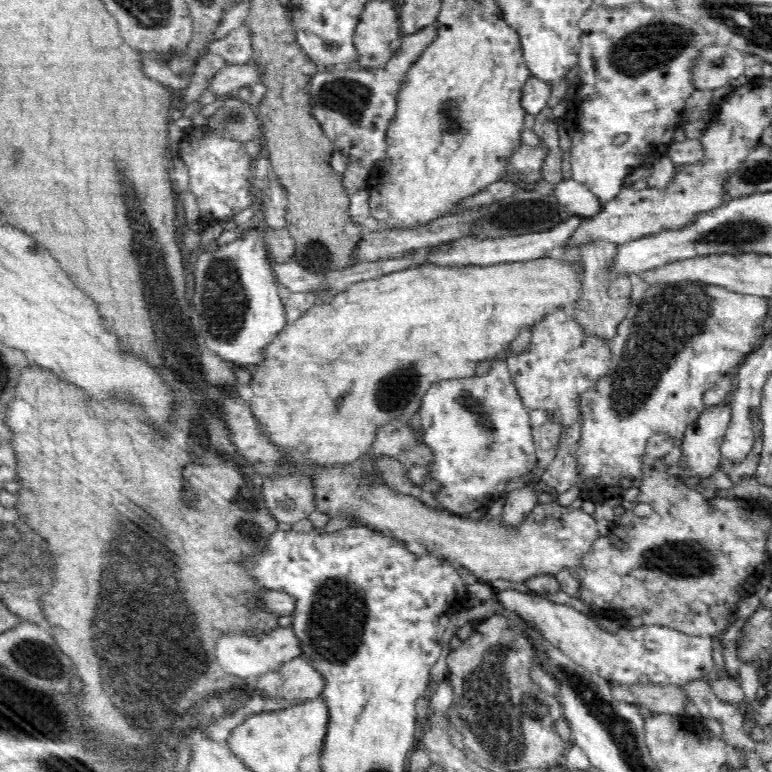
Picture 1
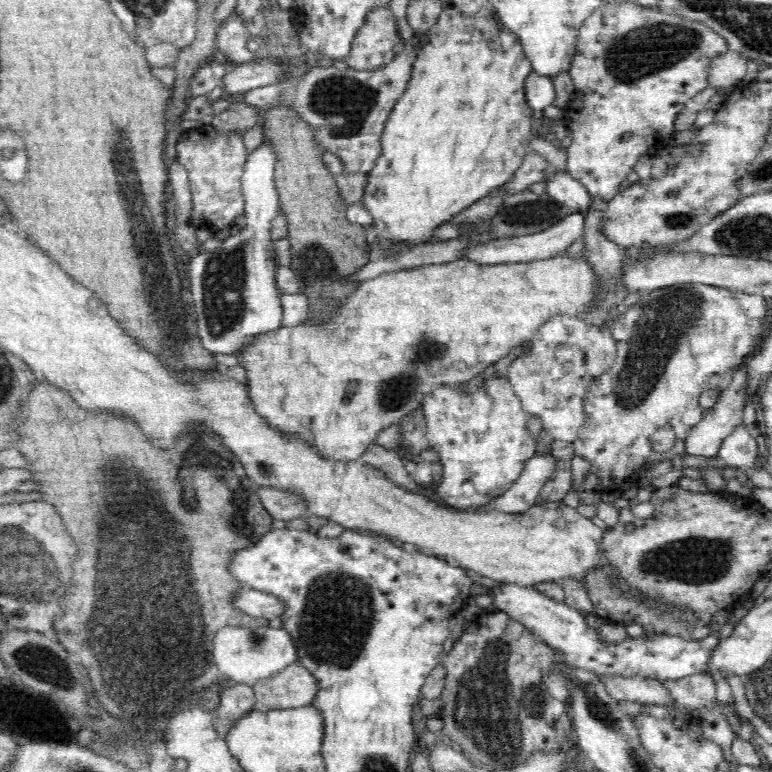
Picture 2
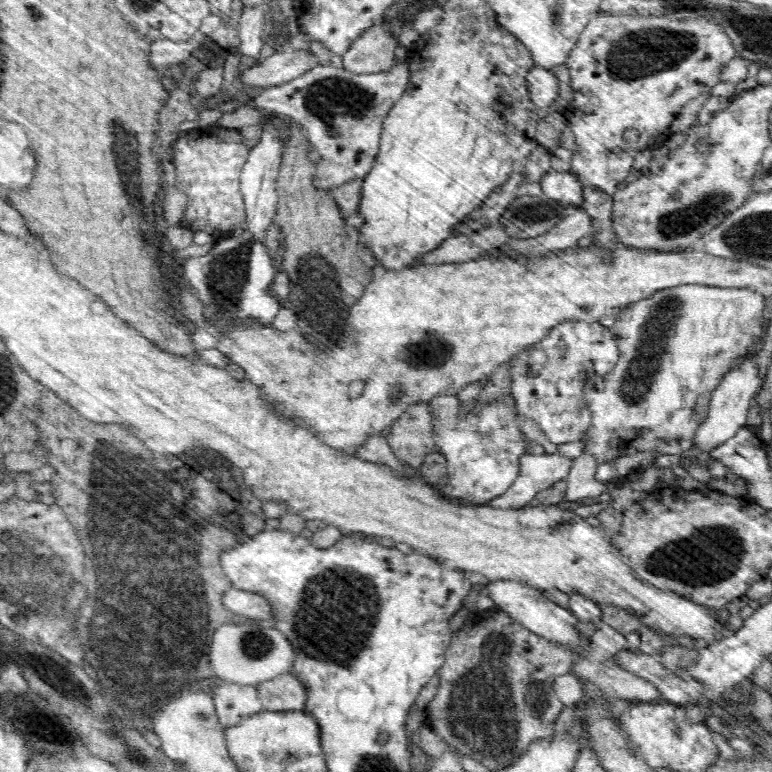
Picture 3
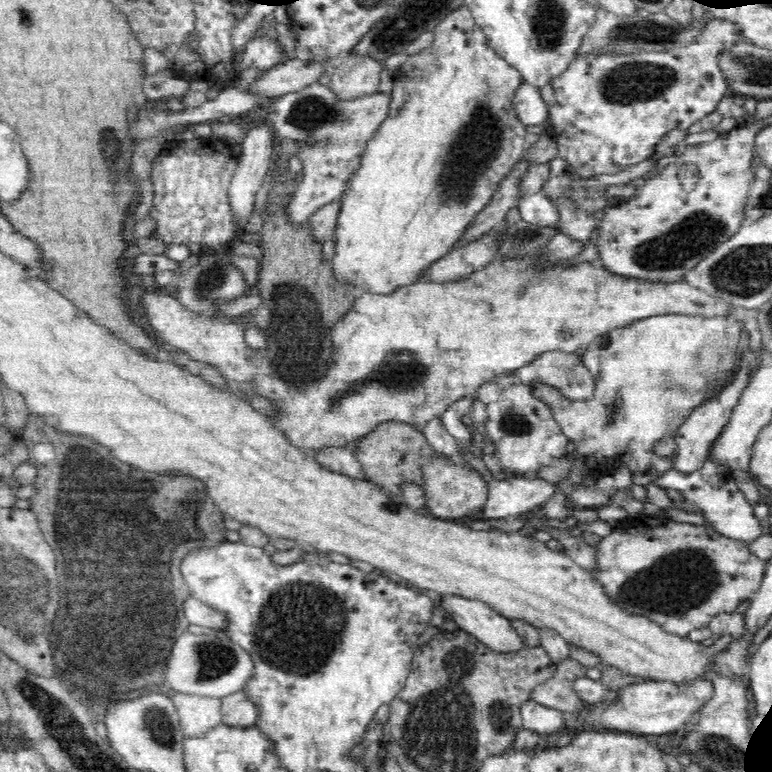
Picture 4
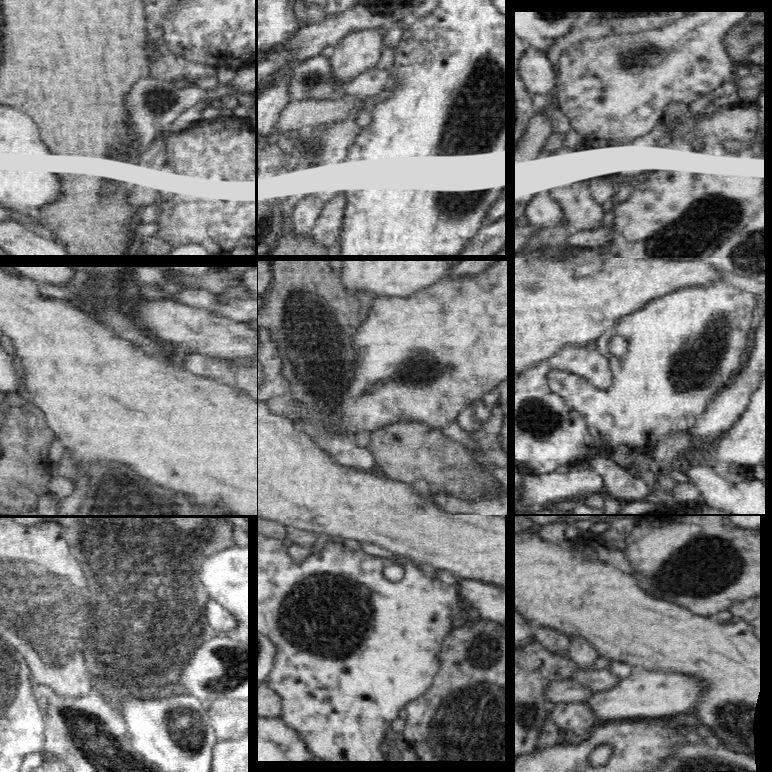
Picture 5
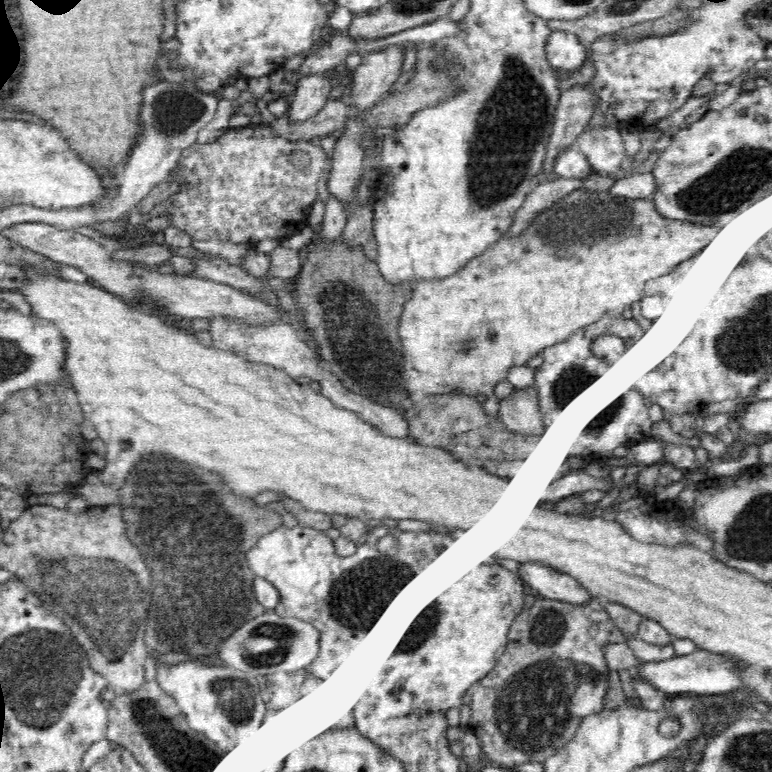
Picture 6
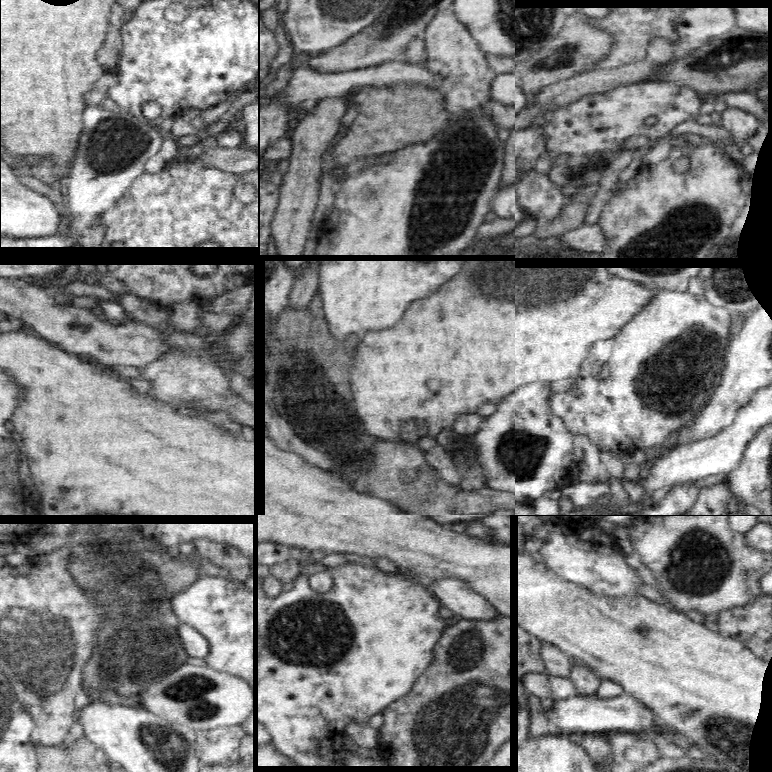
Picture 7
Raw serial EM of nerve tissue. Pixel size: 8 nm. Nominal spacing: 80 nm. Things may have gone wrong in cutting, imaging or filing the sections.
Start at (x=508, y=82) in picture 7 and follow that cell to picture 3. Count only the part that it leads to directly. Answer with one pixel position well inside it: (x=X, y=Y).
(x=542, y=86)

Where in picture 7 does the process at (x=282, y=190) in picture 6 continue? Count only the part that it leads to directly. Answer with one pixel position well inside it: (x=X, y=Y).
(x=162, y=218)

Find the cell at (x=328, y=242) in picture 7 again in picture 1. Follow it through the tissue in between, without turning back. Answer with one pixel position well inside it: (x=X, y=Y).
(x=459, y=115)

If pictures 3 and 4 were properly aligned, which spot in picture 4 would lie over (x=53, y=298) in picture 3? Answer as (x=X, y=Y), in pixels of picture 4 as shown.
(x=30, y=302)

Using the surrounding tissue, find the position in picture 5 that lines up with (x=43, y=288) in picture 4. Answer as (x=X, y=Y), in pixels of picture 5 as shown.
(x=64, y=302)

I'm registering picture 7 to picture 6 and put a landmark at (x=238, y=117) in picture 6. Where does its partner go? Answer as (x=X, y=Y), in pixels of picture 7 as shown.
(x=184, y=147)

